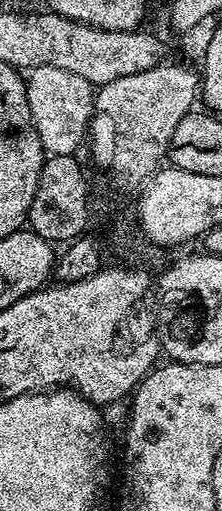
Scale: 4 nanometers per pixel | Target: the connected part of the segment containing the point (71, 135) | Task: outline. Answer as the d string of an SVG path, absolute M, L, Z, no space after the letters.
M35 67L28 72L25 79L25 92L31 121L46 156L76 156L81 142L84 144L90 134L90 123L94 114L94 84L83 81L79 73L67 73L67 69Z

